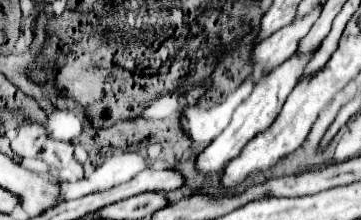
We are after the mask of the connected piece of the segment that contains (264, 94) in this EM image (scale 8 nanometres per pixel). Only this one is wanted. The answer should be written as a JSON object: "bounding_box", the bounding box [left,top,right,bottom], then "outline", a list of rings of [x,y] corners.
{"bounding_box":[195,55,311,177],"outline":[[[293,55],[291,59],[287,59],[283,65],[279,65],[277,69],[273,69],[269,75],[265,75],[261,81],[257,81],[257,85],[253,87],[253,93],[235,109],[231,123],[223,129],[223,133],[209,145],[205,147],[195,161],[195,169],[199,175],[209,177],[219,173],[231,159],[239,157],[239,151],[243,151],[243,147],[261,131],[265,131],[267,127],[271,127],[271,123],[275,121],[275,117],[279,115],[285,99],[289,97],[289,93],[293,91],[293,87],[297,85],[297,77],[303,73],[307,61],[311,59],[311,55]]]}

